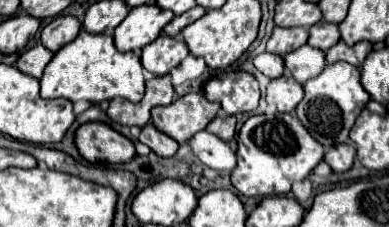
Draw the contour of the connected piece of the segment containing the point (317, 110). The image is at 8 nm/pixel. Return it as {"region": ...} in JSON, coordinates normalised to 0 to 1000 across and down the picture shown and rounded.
{"region":[[[866,273],[841,282],[820,335],[784,361],[784,432],[774,441],[758,493],[774,546],[794,573],[794,590],[846,652],[897,626],[897,573],[949,441],[949,414],[928,379],[923,308],[902,282]]]}

